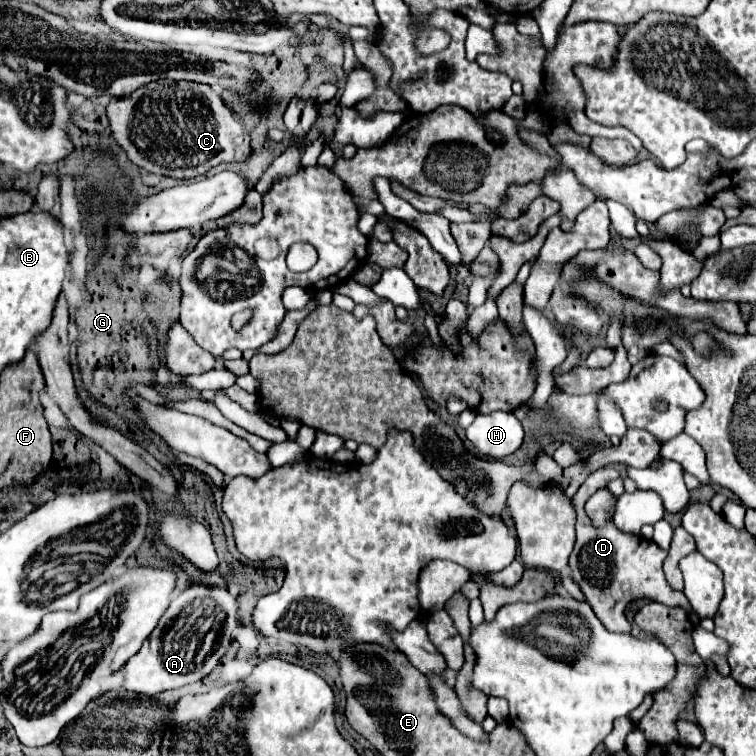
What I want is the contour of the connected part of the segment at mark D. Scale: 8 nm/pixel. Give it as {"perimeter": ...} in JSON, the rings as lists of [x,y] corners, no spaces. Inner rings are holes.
{"perimeter":[[[613,466],[595,470],[573,496],[573,506],[577,512],[577,542],[569,556],[569,568],[573,572],[573,582],[581,588],[581,592],[585,594],[597,618],[605,622],[605,628],[611,632],[625,632],[625,634],[631,632],[631,626],[625,618],[625,608],[629,602],[645,598],[645,596],[659,596],[659,602],[665,606],[685,608],[693,624],[699,624],[699,616],[693,612],[693,608],[689,608],[685,594],[673,590],[665,580],[665,574],[663,574],[663,560],[667,556],[665,550],[661,550],[655,542],[645,540],[643,536],[621,532],[613,524],[613,520],[605,522],[605,526],[593,526],[589,516],[585,514],[583,506],[587,498],[591,498],[593,492],[597,490],[607,488],[607,484],[617,478],[621,476]]]}

